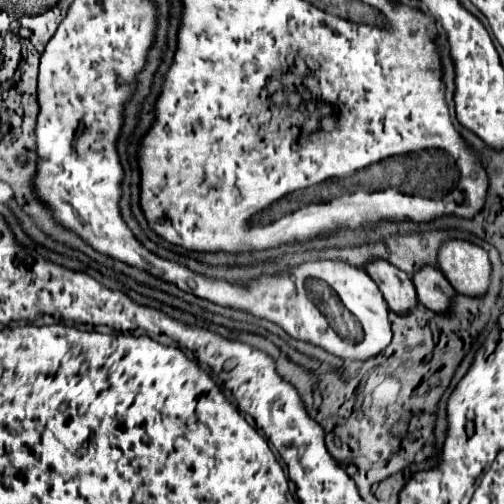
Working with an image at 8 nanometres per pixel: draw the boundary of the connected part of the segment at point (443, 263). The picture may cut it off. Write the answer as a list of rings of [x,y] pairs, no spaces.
[[[448,239],[444,245],[440,245],[438,267],[458,293],[480,297],[488,289],[488,253],[470,241]]]

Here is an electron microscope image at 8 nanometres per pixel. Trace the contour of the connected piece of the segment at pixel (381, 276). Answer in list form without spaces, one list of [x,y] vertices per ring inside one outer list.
[[[372,259],[372,263],[368,263],[364,271],[380,287],[392,311],[404,315],[416,305],[418,297],[412,279],[408,279],[408,273],[400,271],[398,267],[392,267],[392,263],[388,263],[386,259]]]

